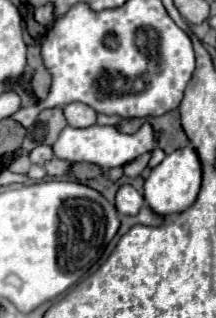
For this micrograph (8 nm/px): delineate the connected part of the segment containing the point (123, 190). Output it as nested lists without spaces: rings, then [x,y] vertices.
[[[121,185],[115,195],[115,207],[121,215],[137,215],[143,205],[143,195],[131,185]]]

